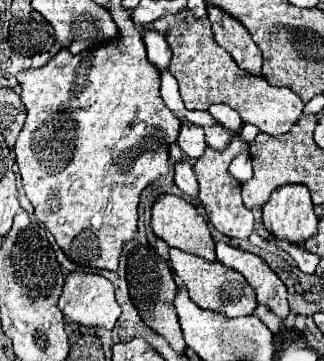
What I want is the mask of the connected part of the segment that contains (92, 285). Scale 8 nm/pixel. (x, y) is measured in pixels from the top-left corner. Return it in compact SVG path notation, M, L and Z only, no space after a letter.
M82 271L70 273L66 277L64 291L62 291L62 297L58 301L58 307L68 319L72 319L74 323L84 325L84 327L112 329L120 317L120 305L114 299L114 285L106 277L96 275L96 273L82 273Z

